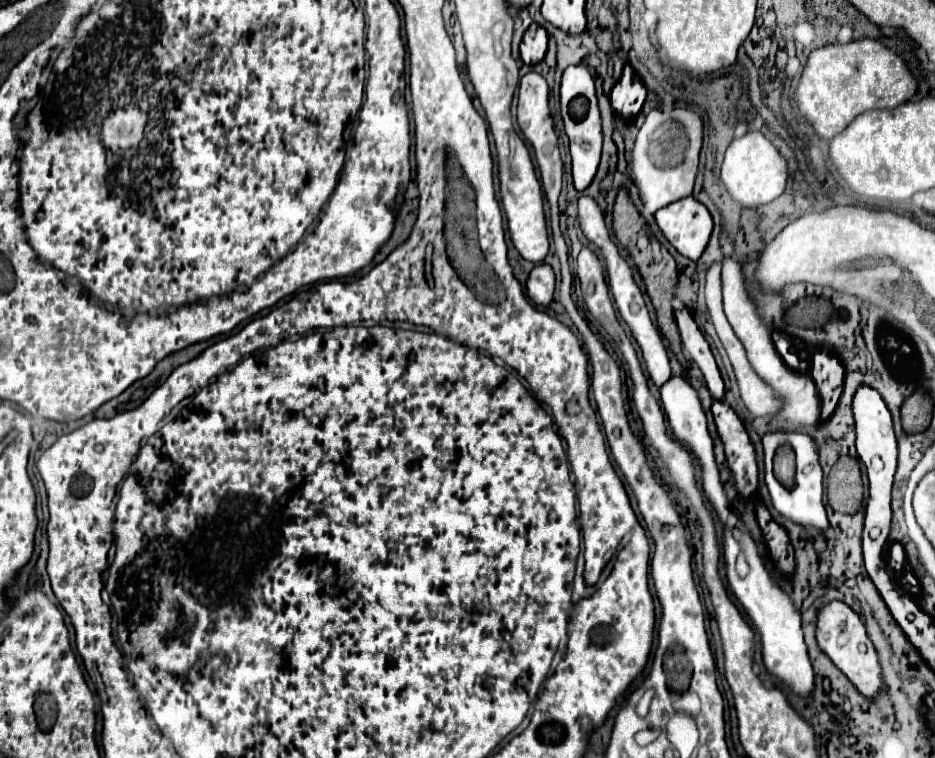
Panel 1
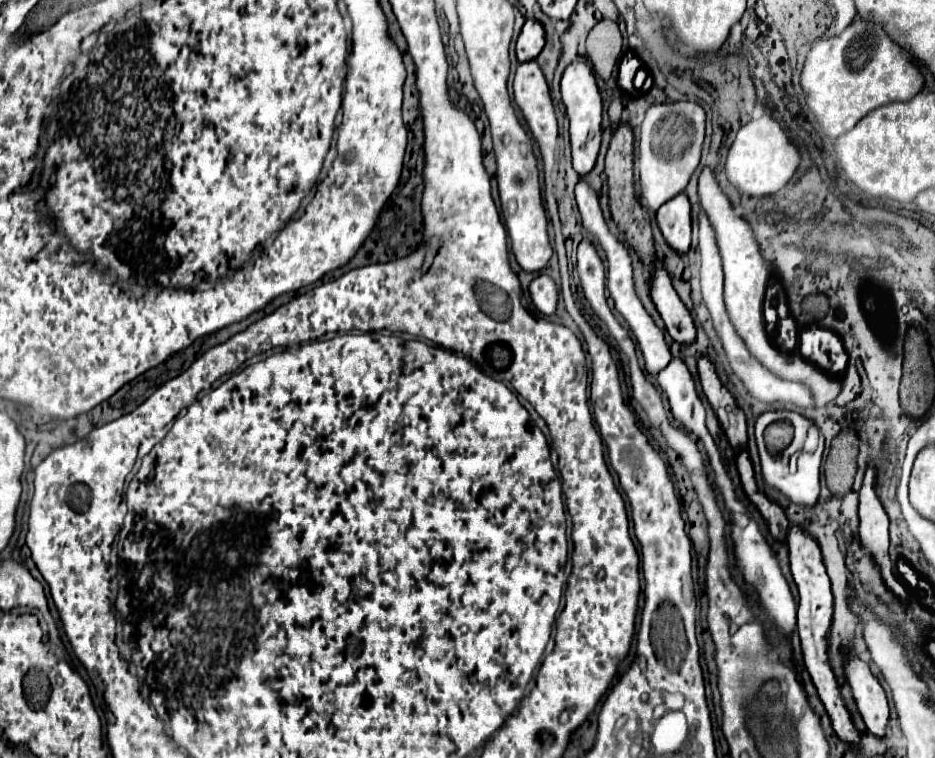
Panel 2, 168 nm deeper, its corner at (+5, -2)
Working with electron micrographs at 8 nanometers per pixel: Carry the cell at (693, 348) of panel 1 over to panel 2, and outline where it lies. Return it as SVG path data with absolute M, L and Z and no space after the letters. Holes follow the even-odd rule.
M656 264L654 272L656 274L652 276L650 296L666 324L668 334L678 344L692 344L696 340L696 328L694 328L690 312L686 310L686 306L678 298L676 290L672 288L668 272L660 264Z

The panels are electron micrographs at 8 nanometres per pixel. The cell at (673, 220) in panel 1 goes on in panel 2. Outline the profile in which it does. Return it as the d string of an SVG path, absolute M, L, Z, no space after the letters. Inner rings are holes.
M684 192L668 200L660 206L656 212L658 228L664 236L664 240L674 248L676 252L688 252L690 250L690 236L692 236L692 216L690 216L690 200Z

